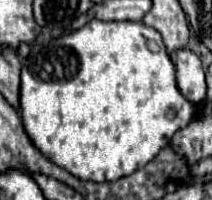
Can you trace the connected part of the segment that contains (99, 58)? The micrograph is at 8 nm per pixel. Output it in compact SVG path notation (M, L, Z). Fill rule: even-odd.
M92 19L82 29L72 31L72 33L60 37L60 39L52 39L48 45L40 47L34 53L30 51L30 57L22 65L20 107L22 107L22 123L26 127L26 133L30 135L30 139L34 139L34 145L42 151L42 155L46 155L58 167L70 171L74 177L92 179L92 181L114 181L114 179L132 175L134 171L138 171L138 167L144 167L150 159L154 159L154 155L158 155L168 145L172 135L178 129L186 127L186 123L196 113L196 105L186 101L182 97L182 93L178 91L174 61L170 59L170 55L168 55L168 51L164 47L164 41L162 41L162 37L160 37L160 33L156 29L146 27L144 23L134 23L134 21L98 21L98 19ZM170 109L176 113L172 119L168 117Z

